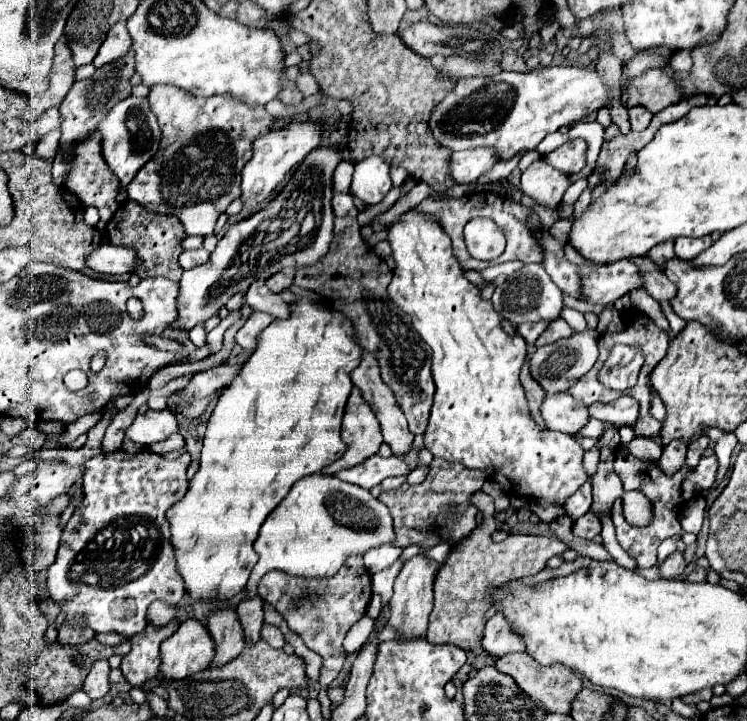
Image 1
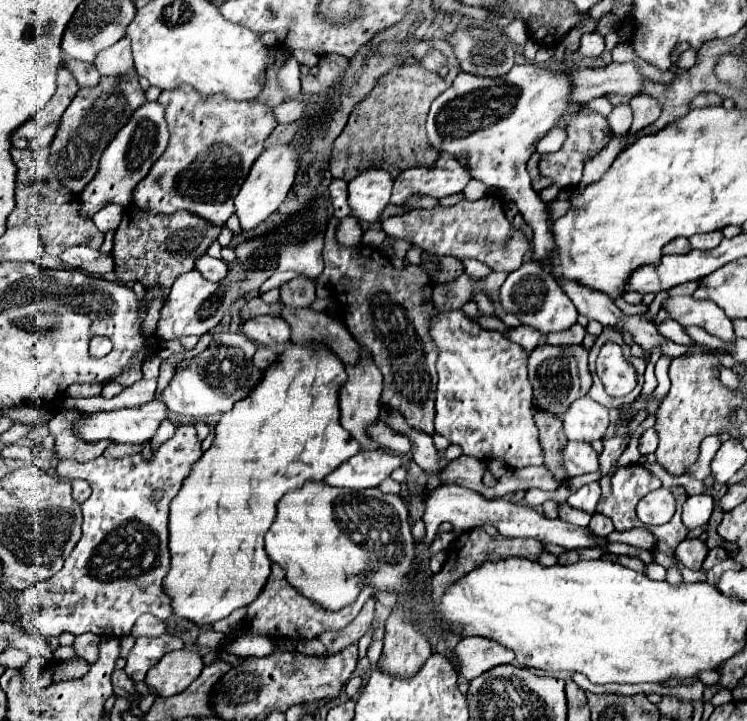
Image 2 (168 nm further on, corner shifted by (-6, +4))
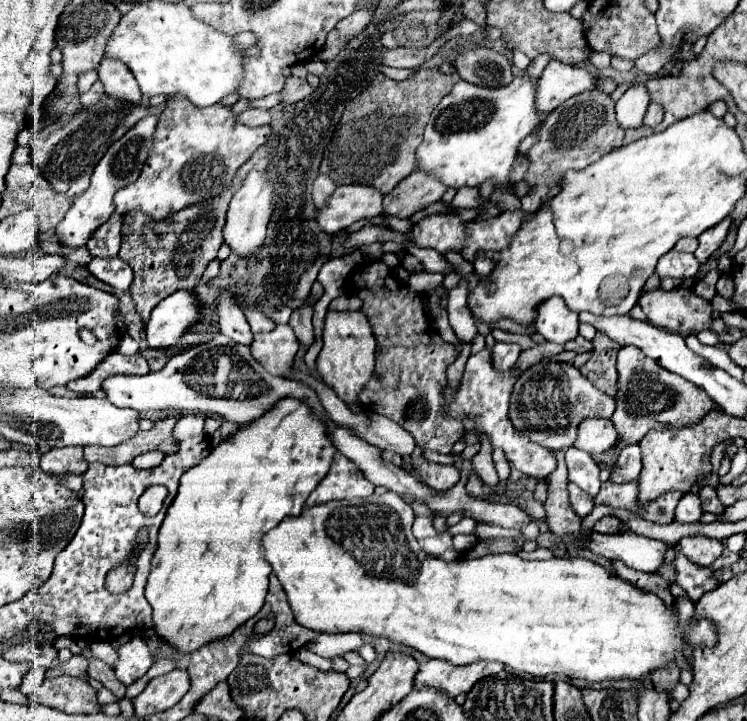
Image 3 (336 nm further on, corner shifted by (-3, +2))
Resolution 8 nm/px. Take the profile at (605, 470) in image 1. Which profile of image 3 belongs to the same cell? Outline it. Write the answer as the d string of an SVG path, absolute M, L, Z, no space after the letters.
M624 346L618 352L618 396L616 396L616 412L612 414L612 424L618 432L618 442L606 450L606 454L618 454L626 446L636 444L644 438L648 430L660 428L682 428L696 424L704 418L706 412L718 408L716 402L696 388L692 382L674 376L672 372L660 368L652 358L644 356L640 350L632 346Z

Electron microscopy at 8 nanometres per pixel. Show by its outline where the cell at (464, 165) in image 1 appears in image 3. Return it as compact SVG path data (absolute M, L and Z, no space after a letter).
M416 170L384 196L384 212L410 218L414 212L442 200L448 188L426 170Z

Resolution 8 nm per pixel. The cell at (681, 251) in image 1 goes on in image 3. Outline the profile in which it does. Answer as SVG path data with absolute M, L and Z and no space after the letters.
M722 220L716 228L710 228L708 232L702 232L698 236L698 248L694 254L702 264L722 246L726 232L728 232L728 226L730 226L730 220Z

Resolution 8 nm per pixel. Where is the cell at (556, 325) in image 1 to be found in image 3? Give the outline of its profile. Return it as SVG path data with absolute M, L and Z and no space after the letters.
M578 334L574 340L566 342L564 348L566 348L566 350L574 350L574 352L584 352L584 350L592 350L592 344L590 344L586 338L582 338L582 336Z

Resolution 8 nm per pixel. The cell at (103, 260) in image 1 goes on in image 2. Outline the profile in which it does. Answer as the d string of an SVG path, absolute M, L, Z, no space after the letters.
M75 246L71 250L65 250L61 256L59 256L61 264L69 266L69 268L79 268L87 274L97 274L97 272L111 272L113 270L113 260L99 254L97 250L91 250L87 246Z

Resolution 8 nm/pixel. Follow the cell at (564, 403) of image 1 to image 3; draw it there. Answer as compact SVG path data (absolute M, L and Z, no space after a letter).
M584 418L578 426L578 438L576 448L598 456L604 450L608 450L612 444L616 444L616 430L610 420L604 418Z

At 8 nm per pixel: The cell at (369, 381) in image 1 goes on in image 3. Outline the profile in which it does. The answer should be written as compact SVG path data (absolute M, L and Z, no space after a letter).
M420 446L414 450L412 464L424 484L428 484L430 488L436 488L436 490L444 490L444 488L452 488L452 484L456 484L460 480L458 468L428 462L422 452L424 452L424 448L420 448Z

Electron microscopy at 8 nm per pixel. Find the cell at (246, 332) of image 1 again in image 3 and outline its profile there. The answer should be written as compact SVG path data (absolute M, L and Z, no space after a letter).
M276 324L270 332L258 332L252 340L252 356L274 376L286 376L300 348L288 324Z

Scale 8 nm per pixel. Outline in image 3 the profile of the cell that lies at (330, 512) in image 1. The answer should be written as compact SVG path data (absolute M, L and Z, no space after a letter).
M386 492L382 496L374 494L358 504L332 500L332 502L324 502L324 504L304 506L298 518L288 516L276 528L266 532L264 540L262 540L264 550L266 550L266 560L270 562L276 576L280 578L280 584L282 584L282 588L288 596L288 602L294 610L296 622L306 626L306 628L312 628L318 632L330 632L330 634L366 632L372 636L386 636L394 642L412 646L430 658L448 660L452 664L470 664L476 660L496 660L496 662L504 662L517 675L528 673L536 678L544 678L546 674L554 672L554 674L566 674L570 678L580 678L586 682L640 680L642 676L648 676L650 672L674 662L676 650L682 654L686 648L690 648L690 650L696 650L698 646L712 648L718 640L718 630L716 630L712 620L698 618L698 622L696 622L696 616L692 616L688 620L686 628L682 628L678 612L674 606L666 606L656 594L640 590L638 586L622 580L620 576L610 574L604 566L600 566L596 562L590 562L584 558L572 558L572 556L558 556L558 558L550 558L550 560L522 560L516 554L488 554L488 556L474 558L474 560L444 562L444 560L432 558L420 550L420 546L412 534L412 524L414 524L414 512L412 512L410 504L394 492Z

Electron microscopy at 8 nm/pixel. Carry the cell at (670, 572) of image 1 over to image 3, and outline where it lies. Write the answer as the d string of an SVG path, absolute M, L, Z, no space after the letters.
M704 536L682 538L678 542L678 548L696 566L710 566L722 554L722 542Z

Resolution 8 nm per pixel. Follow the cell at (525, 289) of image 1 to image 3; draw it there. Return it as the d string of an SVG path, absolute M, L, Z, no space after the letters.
M552 296L538 304L534 328L546 340L564 344L578 336L578 314L572 312L560 296Z

